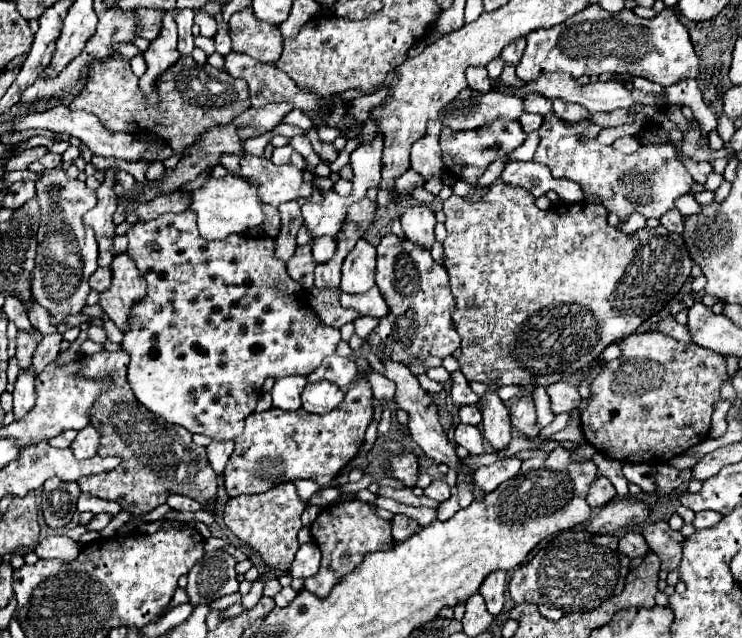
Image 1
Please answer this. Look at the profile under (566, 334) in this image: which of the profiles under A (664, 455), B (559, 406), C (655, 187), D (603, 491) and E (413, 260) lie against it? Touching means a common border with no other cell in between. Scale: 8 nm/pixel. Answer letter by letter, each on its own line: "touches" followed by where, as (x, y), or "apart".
A: touches (627, 336)
B: touches (560, 380)
C: touches (603, 205)
D: apart
E: touches (454, 305)

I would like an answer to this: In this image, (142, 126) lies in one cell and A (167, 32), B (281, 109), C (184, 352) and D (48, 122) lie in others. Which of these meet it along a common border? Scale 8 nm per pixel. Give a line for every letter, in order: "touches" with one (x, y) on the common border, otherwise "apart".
A: touches (155, 84)
B: touches (240, 113)
C: apart
D: touches (100, 122)

